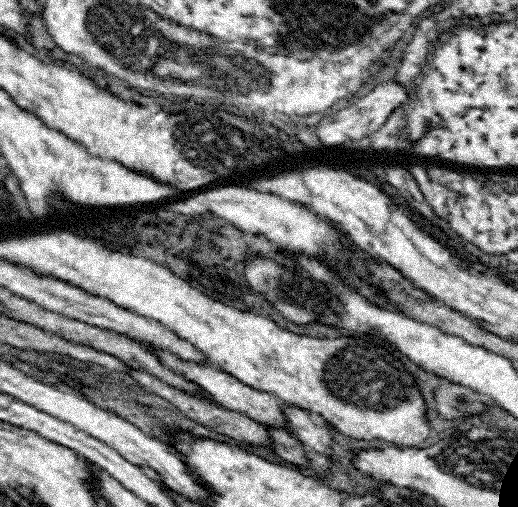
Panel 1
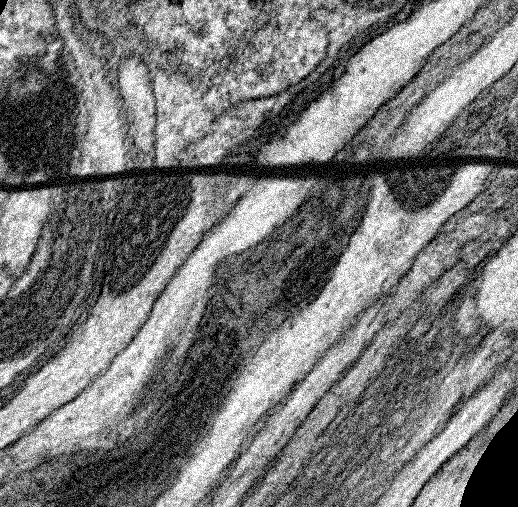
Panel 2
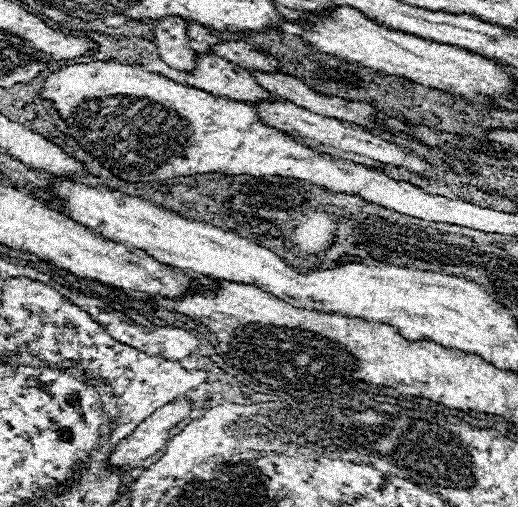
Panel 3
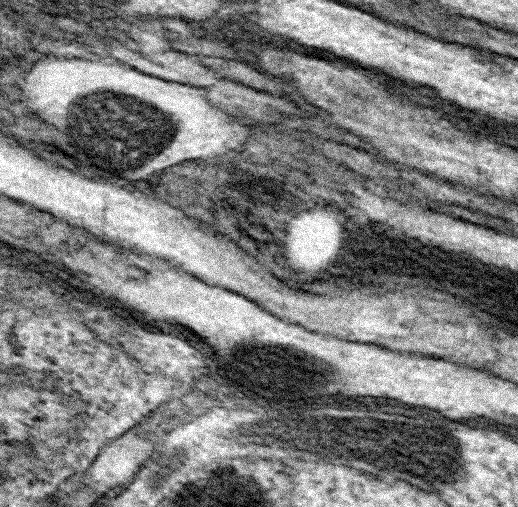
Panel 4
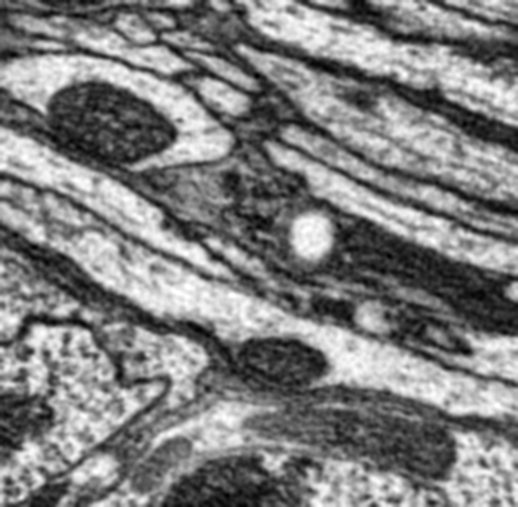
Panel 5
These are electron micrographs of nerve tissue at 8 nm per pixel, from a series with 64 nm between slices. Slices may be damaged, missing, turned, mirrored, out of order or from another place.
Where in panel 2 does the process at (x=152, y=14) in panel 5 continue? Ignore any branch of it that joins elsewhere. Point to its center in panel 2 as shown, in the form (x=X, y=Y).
(x=473, y=252)

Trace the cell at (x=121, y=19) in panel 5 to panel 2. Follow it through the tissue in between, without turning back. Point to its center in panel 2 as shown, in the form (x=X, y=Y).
(x=493, y=228)

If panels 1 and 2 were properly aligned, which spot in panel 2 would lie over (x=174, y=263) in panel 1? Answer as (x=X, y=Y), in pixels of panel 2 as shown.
(x=264, y=323)

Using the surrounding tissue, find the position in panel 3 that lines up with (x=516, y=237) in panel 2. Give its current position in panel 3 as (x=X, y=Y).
(x=180, y=15)

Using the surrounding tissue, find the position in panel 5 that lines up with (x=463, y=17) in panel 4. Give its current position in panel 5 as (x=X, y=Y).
(x=468, y=18)

